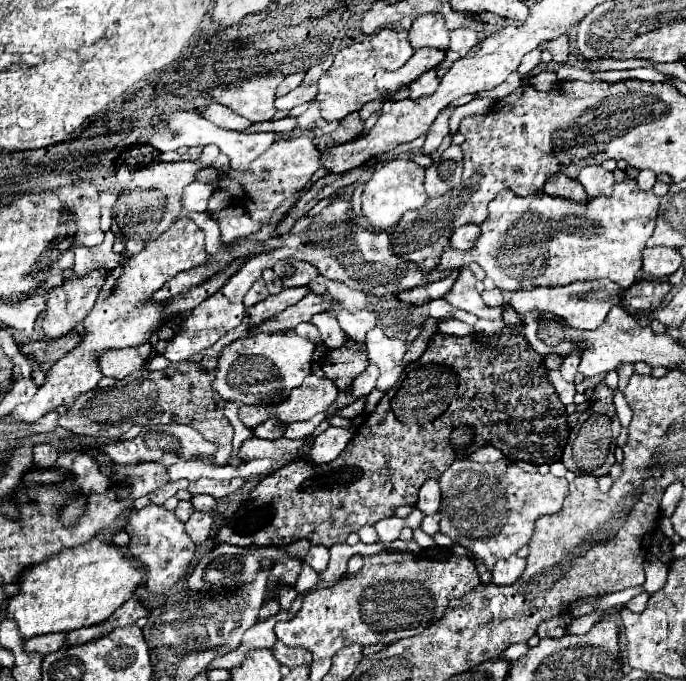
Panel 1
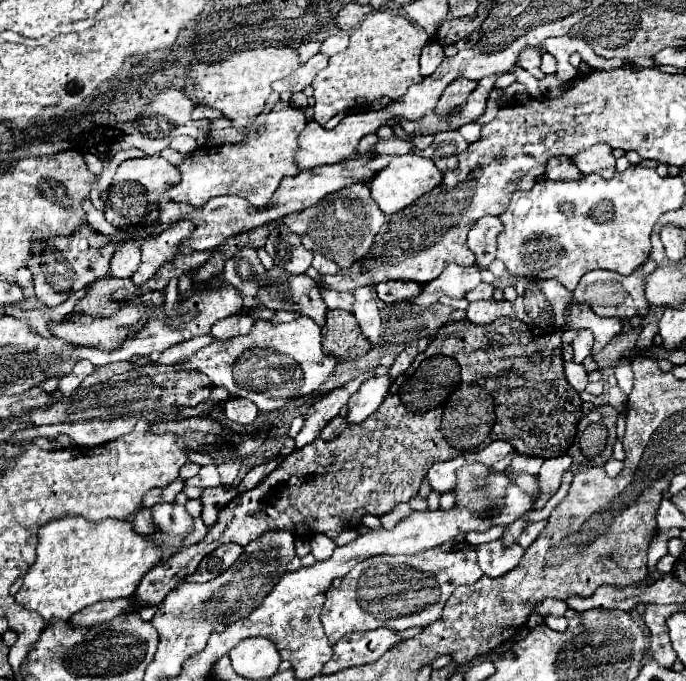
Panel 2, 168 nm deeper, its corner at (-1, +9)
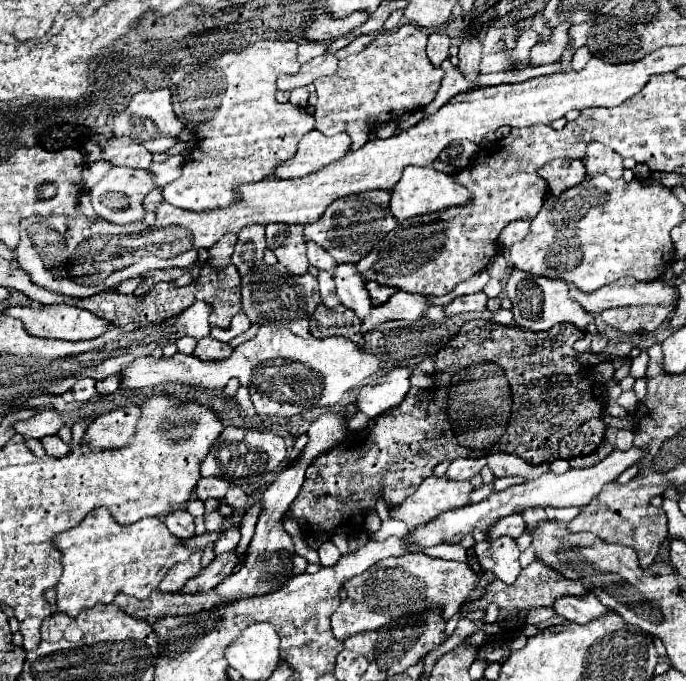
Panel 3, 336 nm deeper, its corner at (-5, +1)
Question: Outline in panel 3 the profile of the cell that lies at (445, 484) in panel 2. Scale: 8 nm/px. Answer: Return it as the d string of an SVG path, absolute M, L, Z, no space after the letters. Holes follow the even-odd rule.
M458 457L452 461L452 465L448 467L448 477L454 481L470 481L476 473L480 473L480 469L486 465L486 457Z

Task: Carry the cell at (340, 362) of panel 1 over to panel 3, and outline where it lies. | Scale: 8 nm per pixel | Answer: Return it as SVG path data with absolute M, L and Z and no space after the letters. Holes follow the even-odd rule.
M318 305L310 317L310 333L314 337L340 335L362 347L364 337L358 331L360 331L360 319L356 317L354 311L346 309L344 305L338 305L334 309L326 309L324 305Z

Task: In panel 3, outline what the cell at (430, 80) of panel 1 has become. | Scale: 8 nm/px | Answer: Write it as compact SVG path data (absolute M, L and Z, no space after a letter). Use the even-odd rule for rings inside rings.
M432 33L428 37L426 53L428 53L430 63L434 63L436 67L440 67L440 63L450 57L448 49L450 49L450 37L446 33Z

